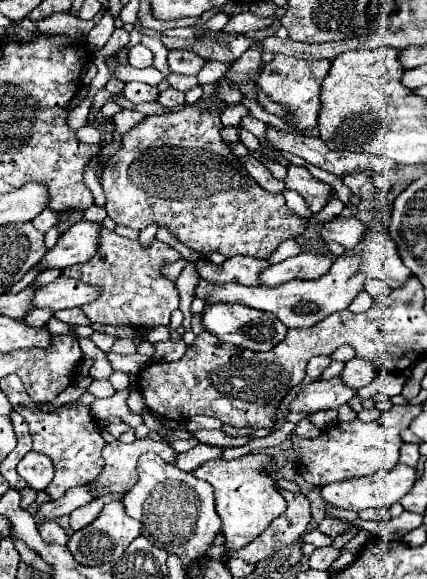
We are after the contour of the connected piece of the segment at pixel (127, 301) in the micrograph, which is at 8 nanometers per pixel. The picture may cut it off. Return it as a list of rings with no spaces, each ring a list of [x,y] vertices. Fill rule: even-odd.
[[[105,226],[99,230],[95,256],[77,266],[69,266],[61,272],[63,278],[75,278],[89,286],[99,288],[97,300],[81,306],[91,322],[111,324],[111,326],[131,326],[131,328],[145,328],[153,330],[157,326],[167,326],[171,312],[179,308],[179,292],[175,282],[165,278],[161,270],[177,262],[181,254],[161,240],[153,240],[153,244],[143,246],[139,240],[123,238]]]

